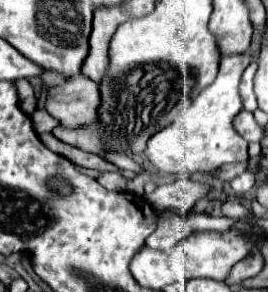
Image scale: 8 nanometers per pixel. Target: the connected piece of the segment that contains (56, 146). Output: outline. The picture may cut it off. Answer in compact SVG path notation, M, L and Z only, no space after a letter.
M43 133L43 135L39 135L39 137L41 137L41 141L43 141L51 151L67 157L69 161L73 161L73 163L77 163L77 165L81 165L81 167L97 169L99 173L103 173L103 171L117 171L117 167L115 167L113 163L109 163L107 159L103 159L103 157L99 157L99 155L93 155L93 153L85 153L85 151L81 151L81 149L77 149L77 147L71 147L71 145L63 143L63 141L57 141L51 133Z

